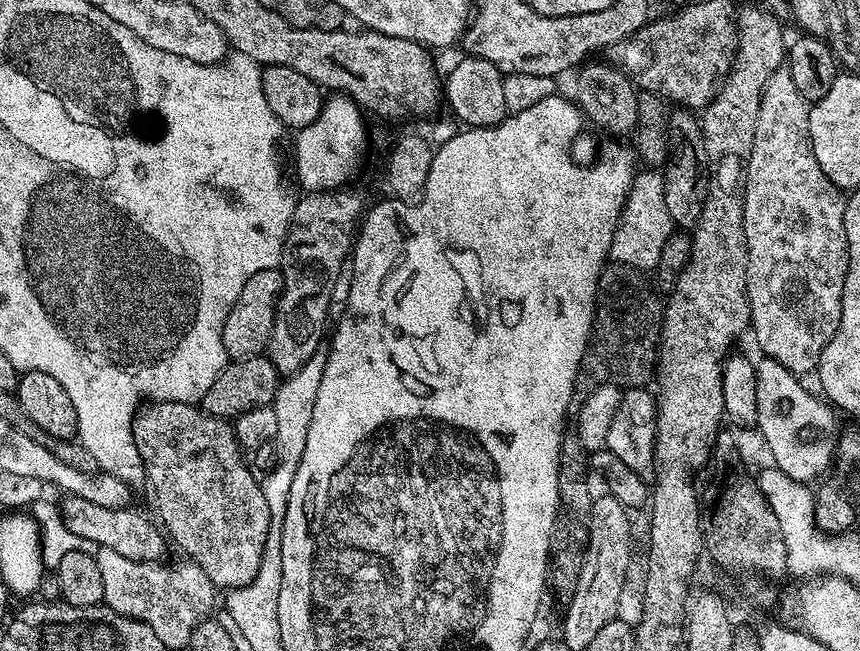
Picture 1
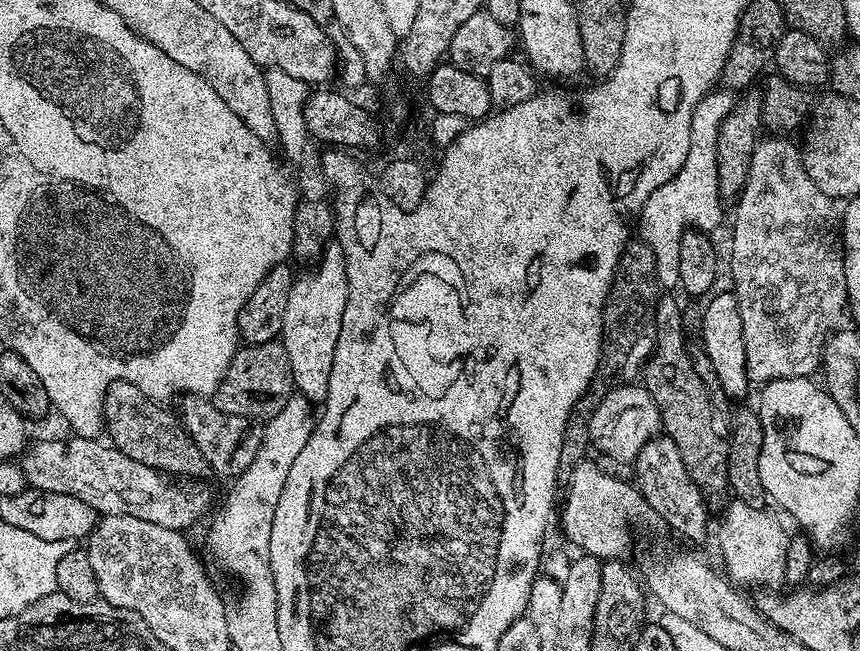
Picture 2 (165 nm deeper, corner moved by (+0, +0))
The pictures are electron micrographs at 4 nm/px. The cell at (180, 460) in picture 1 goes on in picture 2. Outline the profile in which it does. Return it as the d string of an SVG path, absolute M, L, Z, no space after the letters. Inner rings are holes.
M125 380L114 381L104 396L104 426L111 447L173 477L200 478L206 472L206 465L198 446L188 437L177 413L164 408L167 407L163 403L151 400L138 386Z

